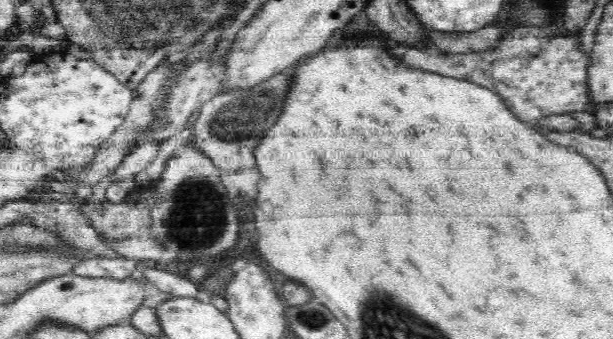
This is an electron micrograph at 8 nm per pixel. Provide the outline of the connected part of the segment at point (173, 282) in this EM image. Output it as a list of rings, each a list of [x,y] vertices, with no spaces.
[[[142,262],[143,277],[155,284],[159,291],[170,293],[175,296],[193,296],[199,293],[197,285],[188,278],[182,278],[166,269],[153,269],[149,264]]]

